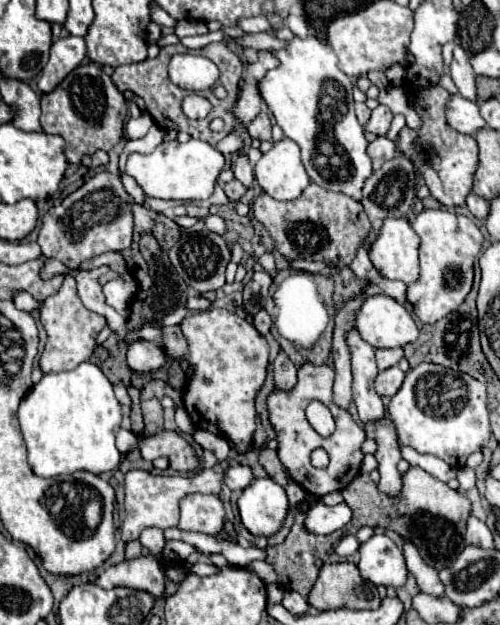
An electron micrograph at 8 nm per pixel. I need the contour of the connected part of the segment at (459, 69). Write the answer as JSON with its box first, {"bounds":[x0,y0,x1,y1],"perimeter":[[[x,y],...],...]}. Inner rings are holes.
{"bounds":[449,45,477,101],"perimeter":[[[455,45],[455,51],[453,51],[453,63],[451,63],[451,69],[449,69],[455,85],[457,85],[457,91],[461,97],[469,99],[469,101],[477,101],[477,91],[475,91],[475,73],[473,73],[473,67],[469,65],[469,57],[467,53],[461,49],[461,45]]]}

